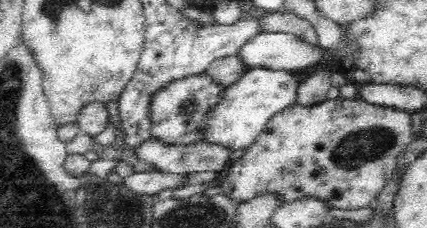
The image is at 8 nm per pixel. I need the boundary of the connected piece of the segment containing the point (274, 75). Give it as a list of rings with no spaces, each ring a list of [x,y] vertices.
[[[263,66],[248,69],[241,79],[226,87],[221,101],[207,113],[204,139],[201,143],[215,143],[232,151],[247,150],[266,129],[270,119],[279,111],[296,104],[298,78],[287,70],[271,70]]]

